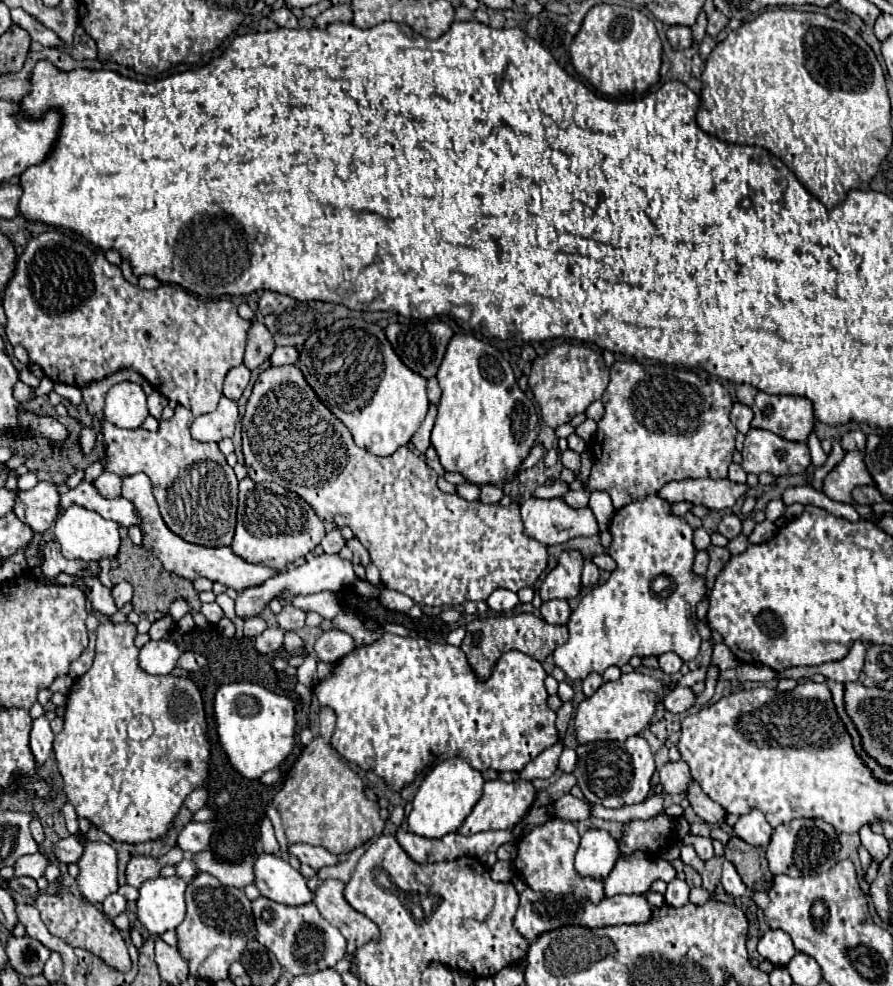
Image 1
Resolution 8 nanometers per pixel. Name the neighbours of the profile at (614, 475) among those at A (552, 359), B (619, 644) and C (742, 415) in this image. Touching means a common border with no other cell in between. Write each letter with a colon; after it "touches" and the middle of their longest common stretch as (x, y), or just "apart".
A: touches (608, 382)
B: touches (635, 501)
C: touches (730, 418)

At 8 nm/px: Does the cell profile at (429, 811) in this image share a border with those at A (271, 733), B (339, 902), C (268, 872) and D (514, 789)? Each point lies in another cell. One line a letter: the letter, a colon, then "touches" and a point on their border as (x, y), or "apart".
A: apart
B: apart
C: apart
D: touches (472, 806)

